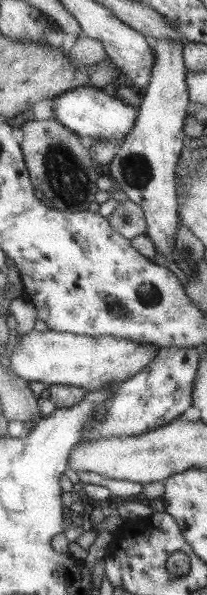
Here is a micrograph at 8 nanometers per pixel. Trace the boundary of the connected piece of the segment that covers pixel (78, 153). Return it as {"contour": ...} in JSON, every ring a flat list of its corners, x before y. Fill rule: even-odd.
{"contour":[[54,117,47,120,27,120,20,128,23,135,19,146,33,189,38,189,45,202,57,210,87,210,88,205,95,201,95,181,99,176,98,165,93,162,88,146,80,143,80,138]]}

